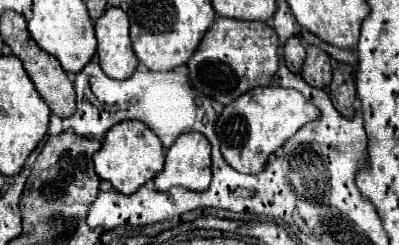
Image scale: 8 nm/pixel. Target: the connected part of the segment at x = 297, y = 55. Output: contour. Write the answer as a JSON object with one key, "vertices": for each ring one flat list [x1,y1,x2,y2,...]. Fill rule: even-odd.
{"vertices":[[298,37,288,39,284,45,284,61,286,61,288,69,292,69,292,73,300,73,304,59,306,59,306,49,304,49,302,41]]}

